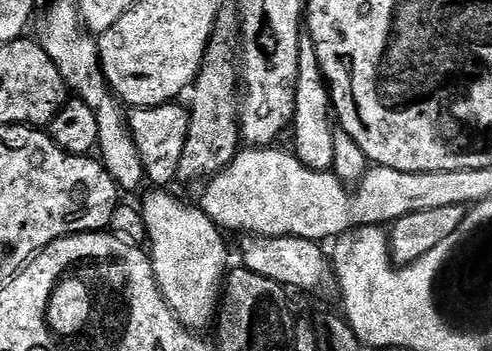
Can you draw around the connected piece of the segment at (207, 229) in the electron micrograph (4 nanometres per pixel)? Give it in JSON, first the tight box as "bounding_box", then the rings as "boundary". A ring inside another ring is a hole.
{"bounding_box":[141,192,228,332],"boundary":[[[151,192],[144,202],[141,202],[143,219],[149,228],[149,255],[155,269],[155,278],[159,291],[169,304],[171,311],[179,317],[180,322],[189,330],[203,332],[207,325],[216,321],[221,305],[221,291],[225,285],[225,275],[228,273],[227,246],[223,243],[224,231],[216,226],[205,211],[198,205],[186,206],[179,198],[167,194],[171,192]]]}

